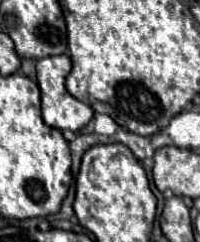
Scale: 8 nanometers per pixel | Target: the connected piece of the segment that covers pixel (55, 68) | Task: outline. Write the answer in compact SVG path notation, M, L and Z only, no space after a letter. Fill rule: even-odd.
M58 55L58 57L44 57L38 59L36 71L38 71L38 87L42 91L42 117L44 123L54 127L54 129L70 129L70 131L78 131L82 129L90 119L95 115L94 109L78 99L74 99L68 91L66 91L66 75L72 69L72 61L68 55Z

